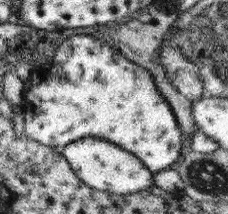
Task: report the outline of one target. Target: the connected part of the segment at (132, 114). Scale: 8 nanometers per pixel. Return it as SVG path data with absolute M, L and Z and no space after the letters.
M74 35L65 38L54 48L50 62L33 69L19 105L23 113L24 136L43 146L63 147L81 137L105 140L137 156L151 174L167 169L180 155L181 135L177 121L153 82L151 73L128 61L98 36Z

